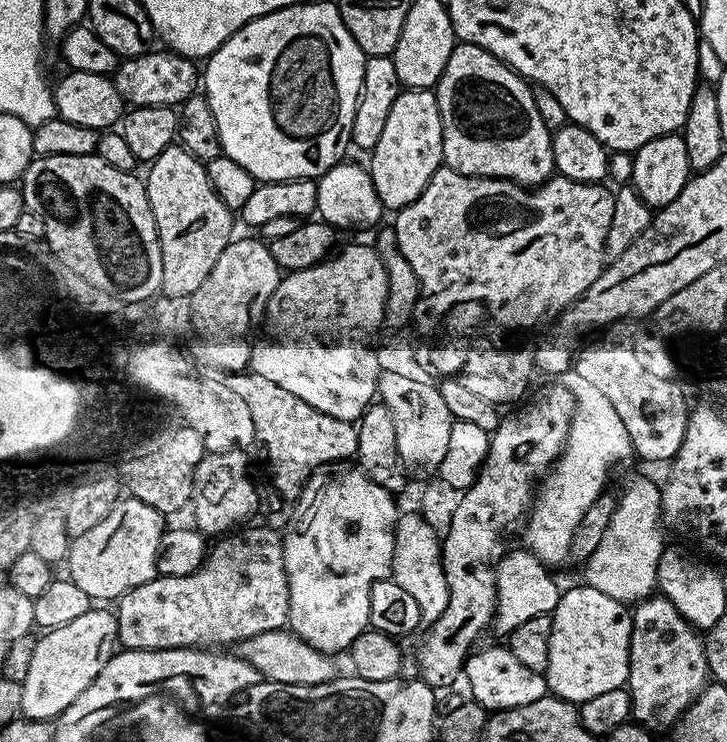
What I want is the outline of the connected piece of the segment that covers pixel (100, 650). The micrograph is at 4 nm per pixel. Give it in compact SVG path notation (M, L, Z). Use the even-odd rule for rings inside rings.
M89 610L82 614L82 618L74 618L74 622L66 622L66 626L49 628L37 639L34 646L34 658L30 661L30 671L24 679L22 690L22 710L29 720L55 721L55 716L60 716L71 709L72 704L80 697L82 690L98 678L102 666L110 659L118 648L116 635L116 617L111 611L95 612Z

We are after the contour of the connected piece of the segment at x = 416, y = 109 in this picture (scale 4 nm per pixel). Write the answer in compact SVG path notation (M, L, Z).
M426 88L401 90L394 106L390 106L386 126L382 126L382 138L378 138L378 146L374 146L370 153L374 190L385 209L402 209L422 194L430 178L442 166L443 141L442 118L435 91Z

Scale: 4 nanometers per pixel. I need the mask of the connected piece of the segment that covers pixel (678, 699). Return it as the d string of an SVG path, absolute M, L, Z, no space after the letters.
M653 594L639 601L630 615L632 633L626 687L632 696L635 719L648 726L675 725L684 720L710 680L701 633L684 621L663 594Z

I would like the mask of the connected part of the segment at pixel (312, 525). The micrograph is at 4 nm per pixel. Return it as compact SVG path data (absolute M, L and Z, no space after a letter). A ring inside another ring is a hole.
M353 470L353 472L340 472L337 476L332 476L312 497L303 505L302 511L299 513L298 519L295 521L296 532L289 531L286 536L284 546L284 565L288 571L288 622L287 627L298 638L302 638L310 646L314 646L319 652L327 652L329 654L337 654L343 650L351 649L354 638L358 638L358 634L362 634L369 627L368 615L370 614L370 590L379 580L386 580L392 576L392 560L396 556L396 527L398 521L398 511L396 512L396 504L393 493L386 491L382 486L378 486L378 482L374 482L365 472Z

